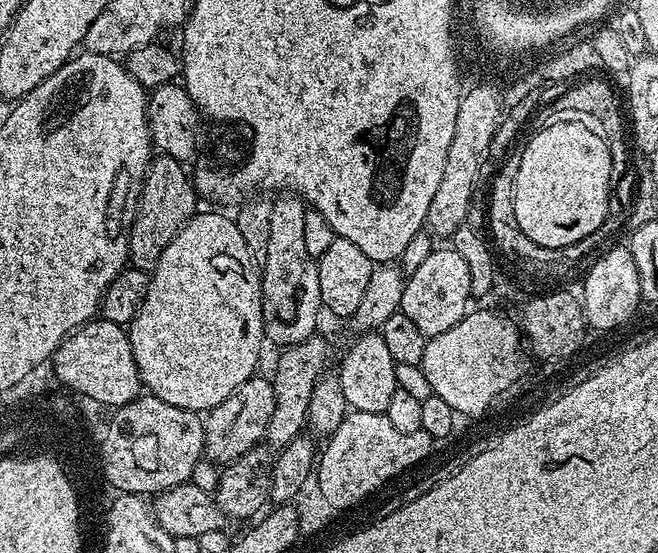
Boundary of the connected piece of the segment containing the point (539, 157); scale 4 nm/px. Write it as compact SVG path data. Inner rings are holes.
M572 118L561 120L564 120L561 124L548 124L541 132L536 132L529 138L524 153L518 156L517 180L514 182L514 218L518 218L522 234L538 242L539 246L550 248L570 246L603 229L614 188L614 182L610 178L610 150L596 128L584 122L575 124L576 120Z

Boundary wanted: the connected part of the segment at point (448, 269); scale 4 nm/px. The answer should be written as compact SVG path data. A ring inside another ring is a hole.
M436 246L423 260L422 266L406 276L400 311L406 314L406 318L412 319L414 326L422 330L425 338L431 338L446 334L446 330L458 326L458 322L462 322L462 318L468 315L468 300L472 299L470 270L462 259L462 254L458 254L458 250L451 246Z

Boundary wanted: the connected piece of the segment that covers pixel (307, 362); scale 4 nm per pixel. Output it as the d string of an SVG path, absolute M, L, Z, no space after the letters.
M313 334L304 341L285 347L281 352L284 353L277 358L276 369L270 372L274 386L274 414L270 414L266 437L267 443L276 450L286 447L295 436L305 431L310 394L314 394L314 386L329 371L328 344L320 334Z

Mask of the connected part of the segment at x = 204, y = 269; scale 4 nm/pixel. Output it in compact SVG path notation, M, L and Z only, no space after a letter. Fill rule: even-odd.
M200 210L186 222L186 226L182 226L182 230L178 230L178 234L174 234L170 246L162 250L162 258L158 266L150 273L144 304L138 310L132 323L127 325L126 331L130 338L130 346L134 350L134 362L138 366L138 374L143 387L151 395L162 398L162 402L170 402L170 406L178 406L182 410L190 410L197 414L207 414L222 402L226 402L226 398L230 398L230 394L234 394L238 386L242 386L242 382L257 375L259 368L256 367L260 364L260 347L266 344L261 269L258 267L257 257L253 256L246 246L246 238L242 238L235 219L231 215L223 216L220 212Z

